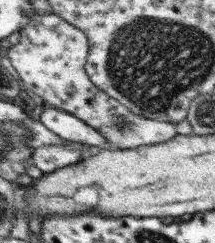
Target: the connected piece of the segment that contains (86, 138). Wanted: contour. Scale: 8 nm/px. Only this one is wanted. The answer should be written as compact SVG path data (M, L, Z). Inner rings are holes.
M44 107L40 121L51 132L65 140L79 142L86 146L95 146L99 149L109 148L106 138L100 132L97 132L92 126L85 124L85 122L65 110L57 107Z

